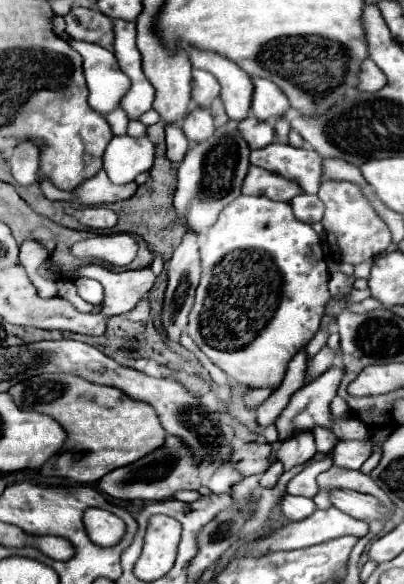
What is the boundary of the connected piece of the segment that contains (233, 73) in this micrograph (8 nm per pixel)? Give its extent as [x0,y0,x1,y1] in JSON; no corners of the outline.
[189,46,251,120]

